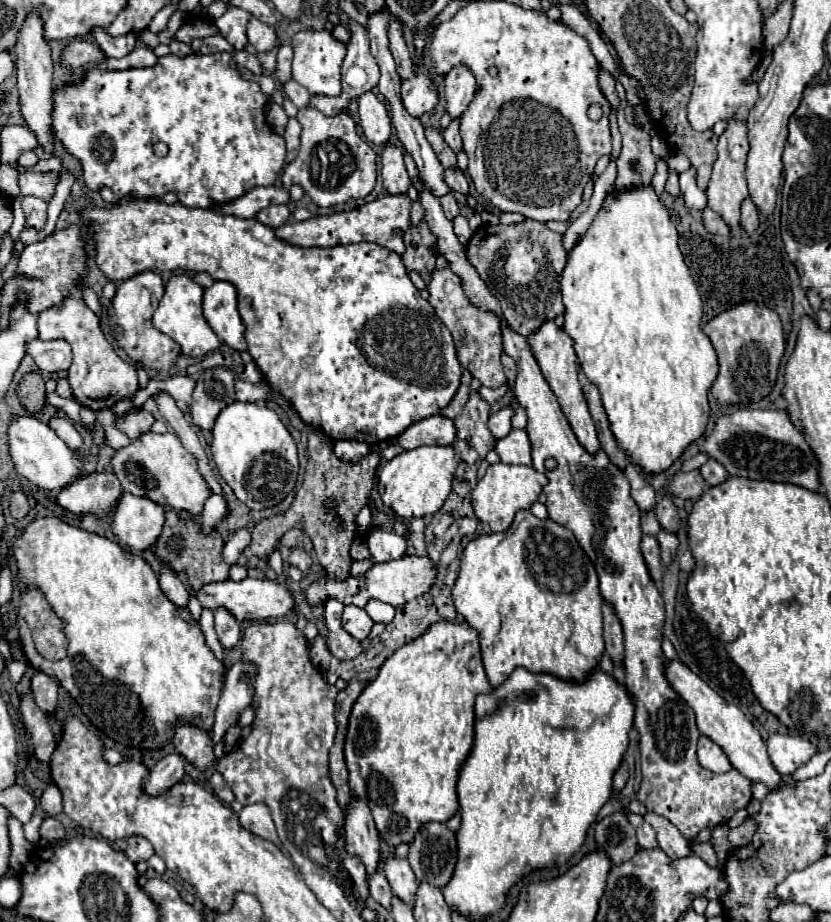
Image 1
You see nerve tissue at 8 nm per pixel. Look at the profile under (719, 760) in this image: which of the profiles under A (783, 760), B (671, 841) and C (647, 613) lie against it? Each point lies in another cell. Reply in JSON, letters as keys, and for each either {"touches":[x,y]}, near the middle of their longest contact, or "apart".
{"A":"apart","B":"apart","C":{"touches":[704,766]}}

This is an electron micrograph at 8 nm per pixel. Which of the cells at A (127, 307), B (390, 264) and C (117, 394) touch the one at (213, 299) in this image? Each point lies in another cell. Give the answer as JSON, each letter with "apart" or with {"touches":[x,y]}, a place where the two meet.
{"A":"apart","B":{"touches":[237,308]},"C":"apart"}

